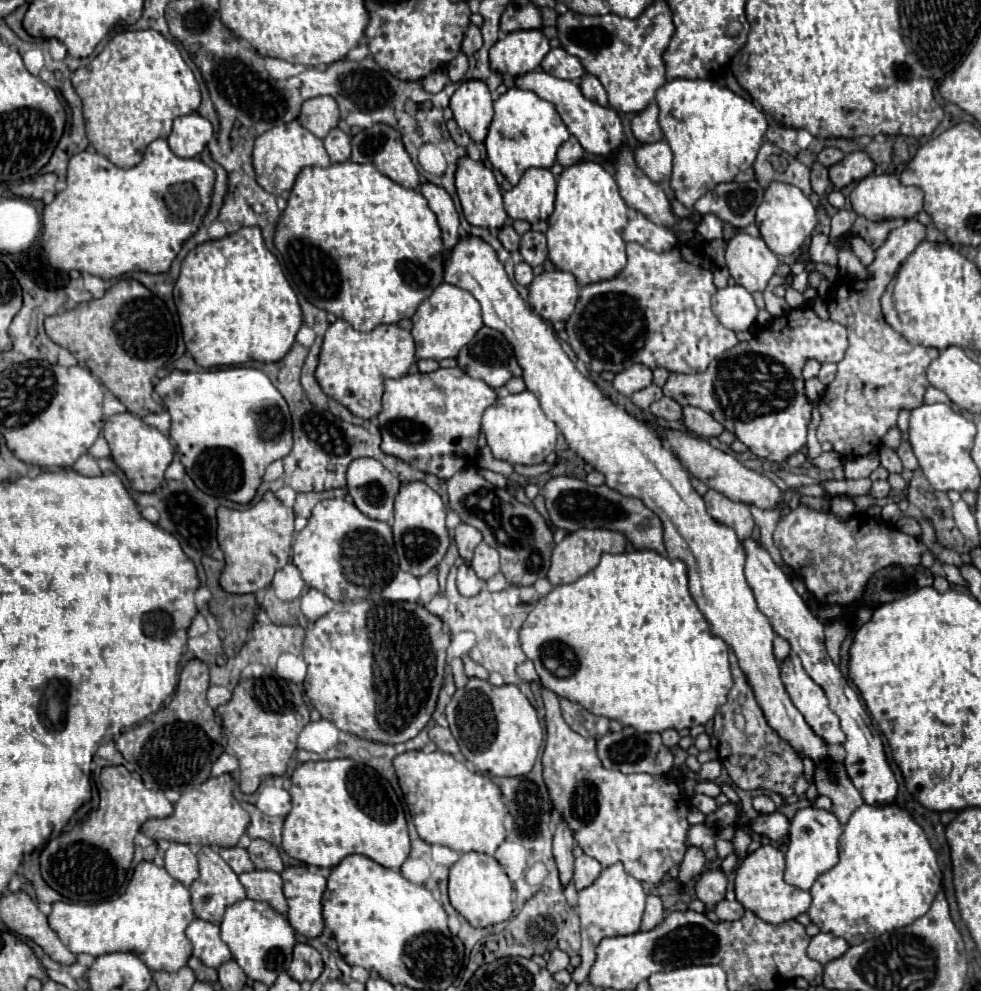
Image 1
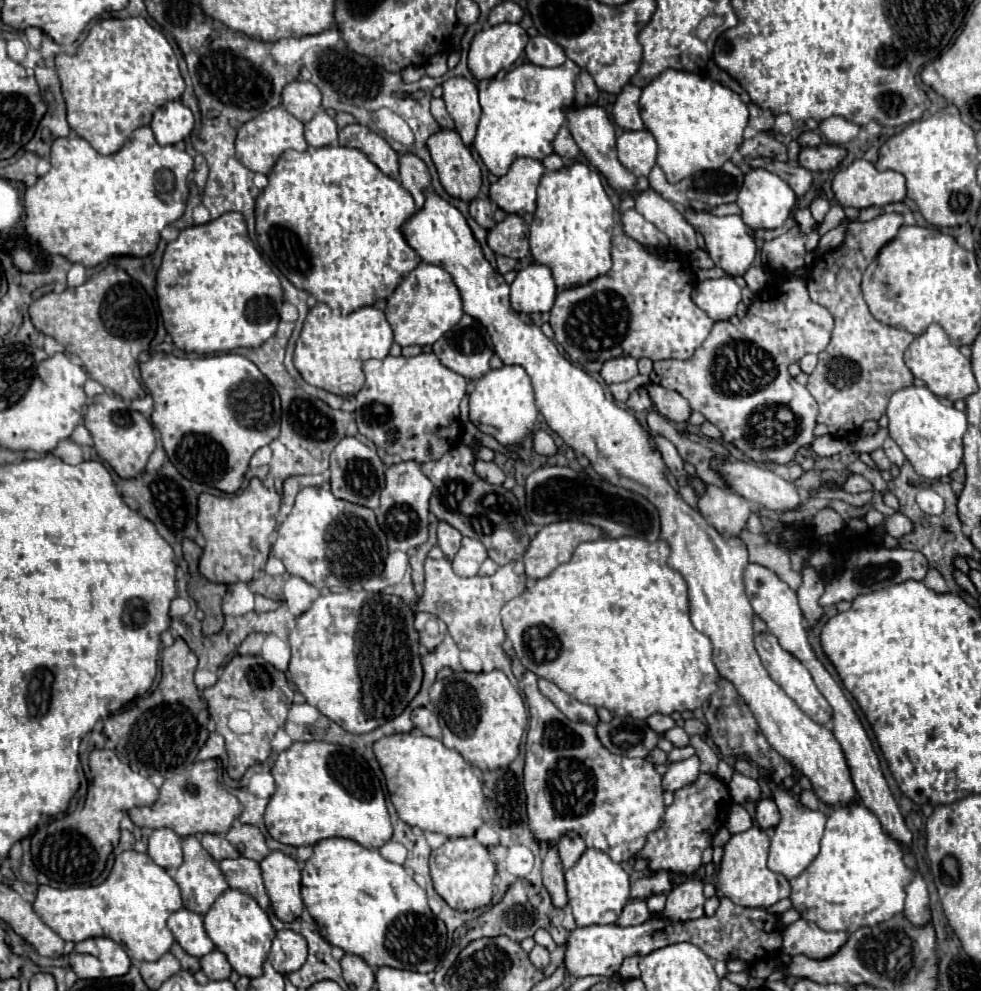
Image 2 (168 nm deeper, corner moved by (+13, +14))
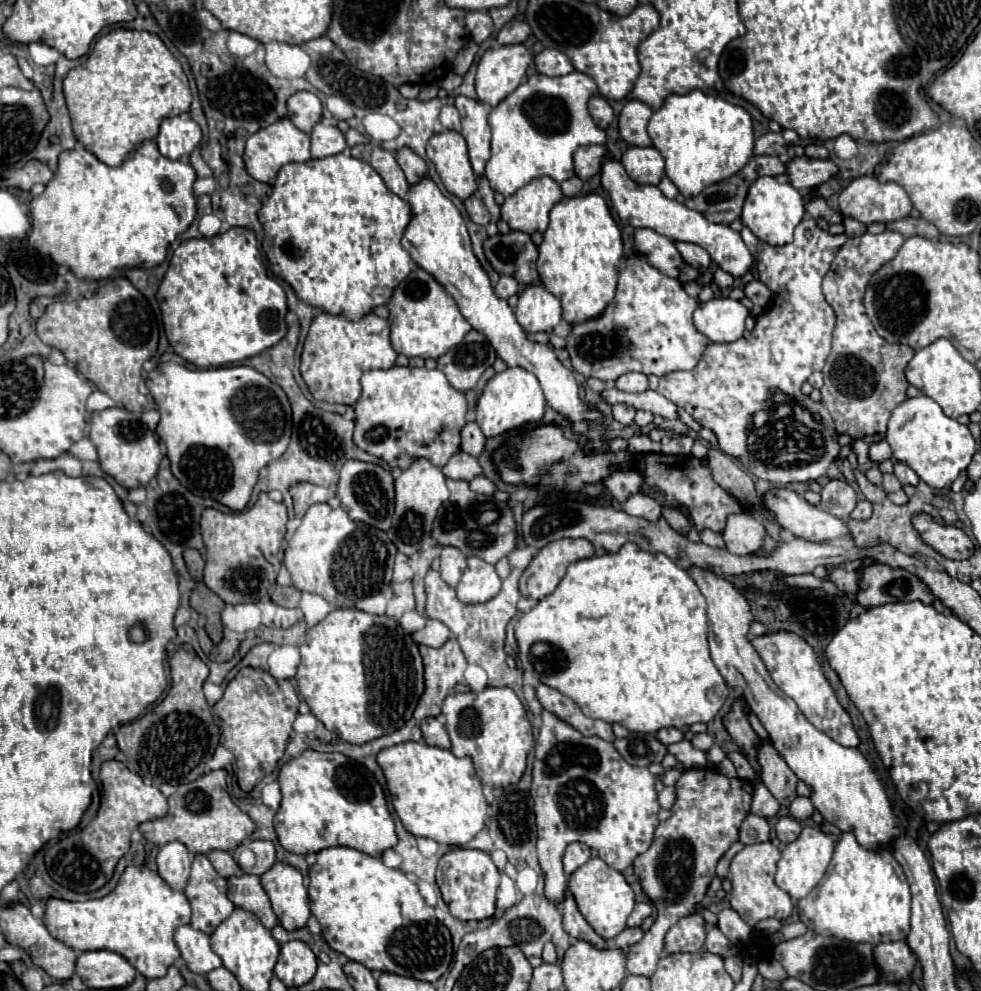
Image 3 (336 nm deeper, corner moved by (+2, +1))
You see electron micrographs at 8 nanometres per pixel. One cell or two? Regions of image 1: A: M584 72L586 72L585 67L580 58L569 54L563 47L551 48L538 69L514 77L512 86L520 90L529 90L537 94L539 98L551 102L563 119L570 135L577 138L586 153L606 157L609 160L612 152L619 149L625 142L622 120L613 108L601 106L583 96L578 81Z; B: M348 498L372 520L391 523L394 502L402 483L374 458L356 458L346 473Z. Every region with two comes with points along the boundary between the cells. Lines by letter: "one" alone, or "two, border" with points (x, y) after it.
A: two, border (539, 68), (556, 77), (571, 79), (577, 83)
B: one

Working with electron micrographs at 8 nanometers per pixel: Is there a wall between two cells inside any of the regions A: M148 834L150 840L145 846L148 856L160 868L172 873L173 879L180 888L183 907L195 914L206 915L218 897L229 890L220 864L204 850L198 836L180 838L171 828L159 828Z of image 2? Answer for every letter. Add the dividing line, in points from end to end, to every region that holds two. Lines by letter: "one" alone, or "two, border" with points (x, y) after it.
A: two, border (181, 838), (182, 861), (171, 872)

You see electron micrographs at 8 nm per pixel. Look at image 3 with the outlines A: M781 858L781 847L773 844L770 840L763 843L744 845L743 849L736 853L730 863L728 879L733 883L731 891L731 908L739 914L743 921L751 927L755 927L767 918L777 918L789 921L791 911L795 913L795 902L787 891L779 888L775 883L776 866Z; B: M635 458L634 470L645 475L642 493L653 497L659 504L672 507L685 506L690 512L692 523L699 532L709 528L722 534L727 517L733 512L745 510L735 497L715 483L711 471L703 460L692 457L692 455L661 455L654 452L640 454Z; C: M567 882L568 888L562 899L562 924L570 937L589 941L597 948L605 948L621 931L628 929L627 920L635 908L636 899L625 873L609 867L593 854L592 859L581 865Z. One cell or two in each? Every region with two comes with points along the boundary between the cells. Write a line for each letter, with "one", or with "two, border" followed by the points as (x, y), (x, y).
A: one
B: one
C: two, border (568, 888), (576, 902), (578, 911), (586, 922), (604, 940), (610, 943)

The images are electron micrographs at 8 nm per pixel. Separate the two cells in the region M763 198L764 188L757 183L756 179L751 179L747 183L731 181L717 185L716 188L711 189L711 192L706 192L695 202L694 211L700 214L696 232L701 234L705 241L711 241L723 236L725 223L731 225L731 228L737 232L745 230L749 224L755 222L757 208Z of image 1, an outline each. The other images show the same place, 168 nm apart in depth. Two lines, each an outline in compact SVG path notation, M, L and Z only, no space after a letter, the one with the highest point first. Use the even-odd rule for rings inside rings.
M756 179L747 183L731 181L717 185L698 198L694 211L700 215L716 214L733 230L740 232L755 222L763 198L764 188Z
M716 214L700 215L699 222L696 227L696 232L701 234L705 241L711 241L723 236L725 221L720 220Z

